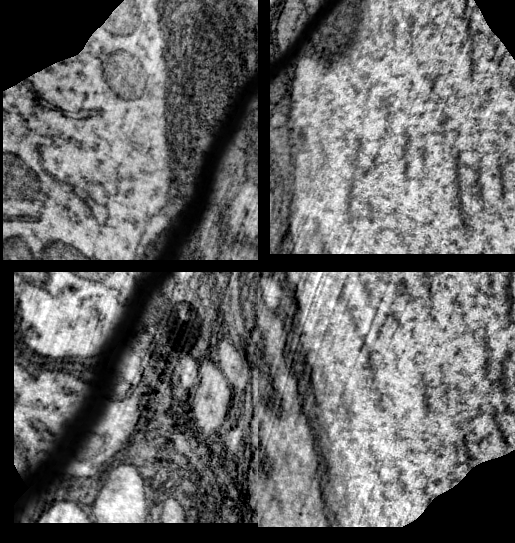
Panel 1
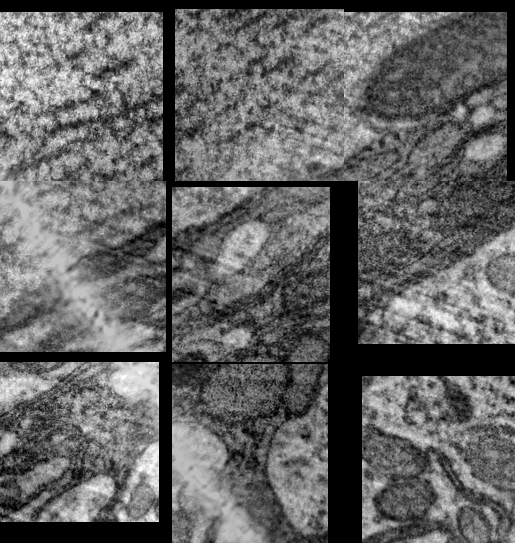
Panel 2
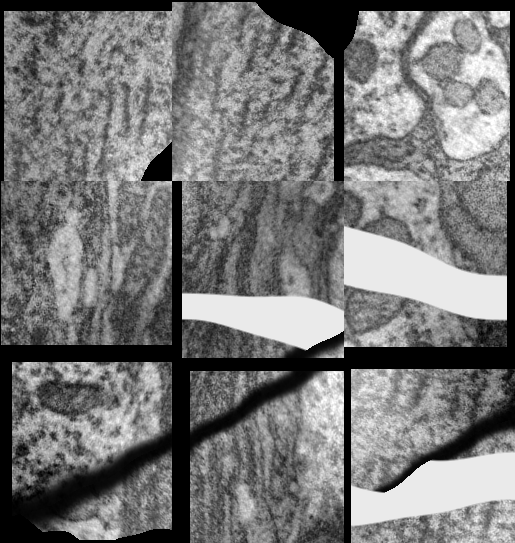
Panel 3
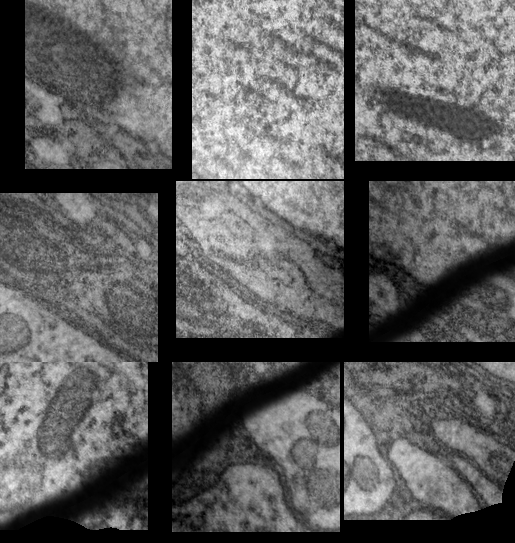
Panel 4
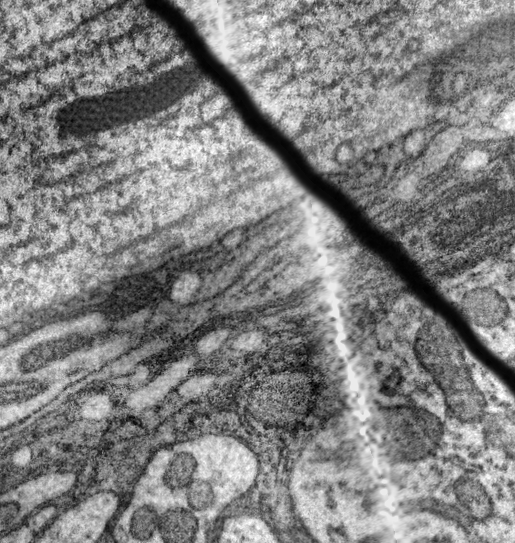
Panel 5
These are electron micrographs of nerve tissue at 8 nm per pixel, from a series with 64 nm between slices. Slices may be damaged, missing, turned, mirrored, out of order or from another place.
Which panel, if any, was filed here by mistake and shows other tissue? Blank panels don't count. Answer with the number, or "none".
none

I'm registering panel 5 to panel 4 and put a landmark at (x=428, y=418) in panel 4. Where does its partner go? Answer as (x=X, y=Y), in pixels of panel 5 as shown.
(x=82, y=470)

